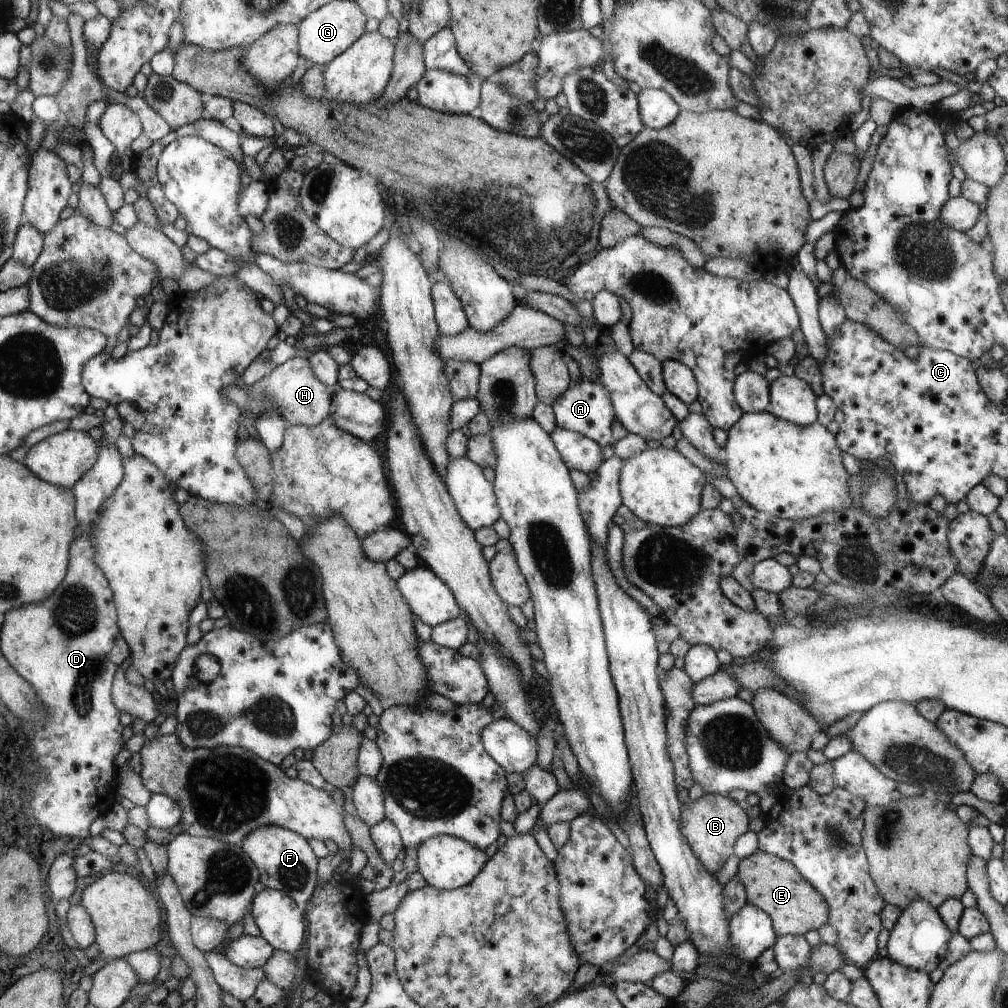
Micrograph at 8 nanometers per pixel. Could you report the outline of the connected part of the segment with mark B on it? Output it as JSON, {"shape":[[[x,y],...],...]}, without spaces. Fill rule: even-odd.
{"shape":[[[704,793],[698,799],[686,799],[683,810],[682,833],[699,861],[714,875],[718,868],[734,854],[736,840],[748,830],[750,816],[728,795]]]}

